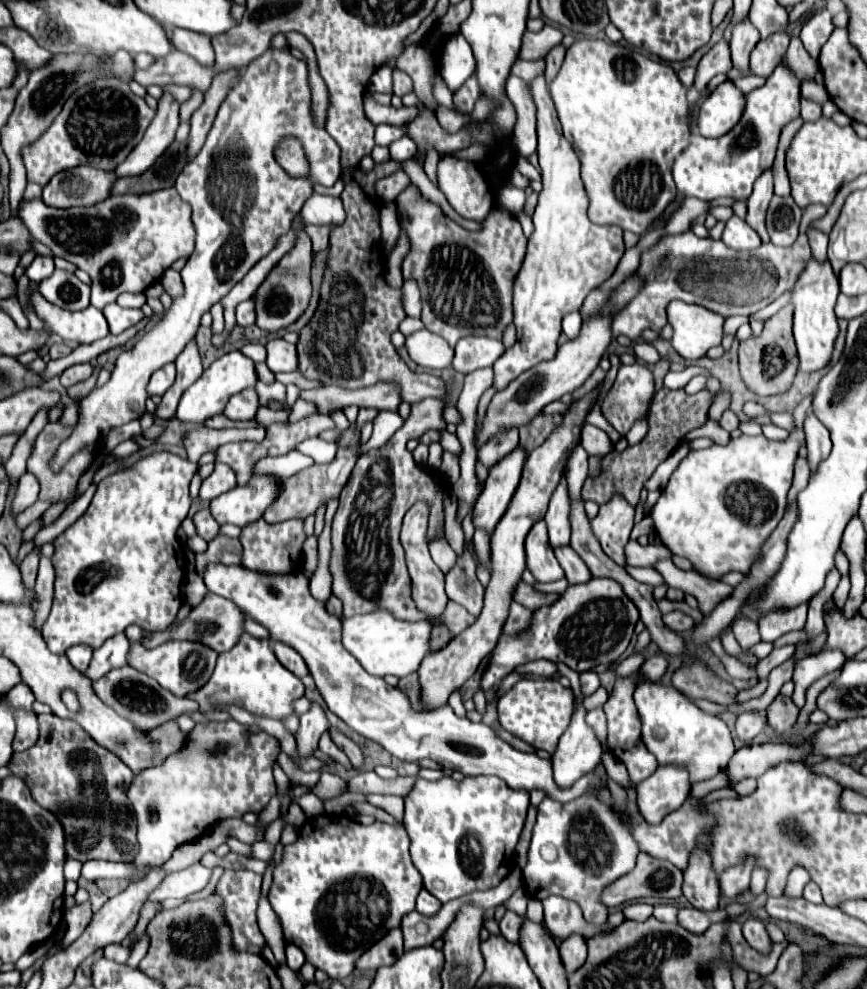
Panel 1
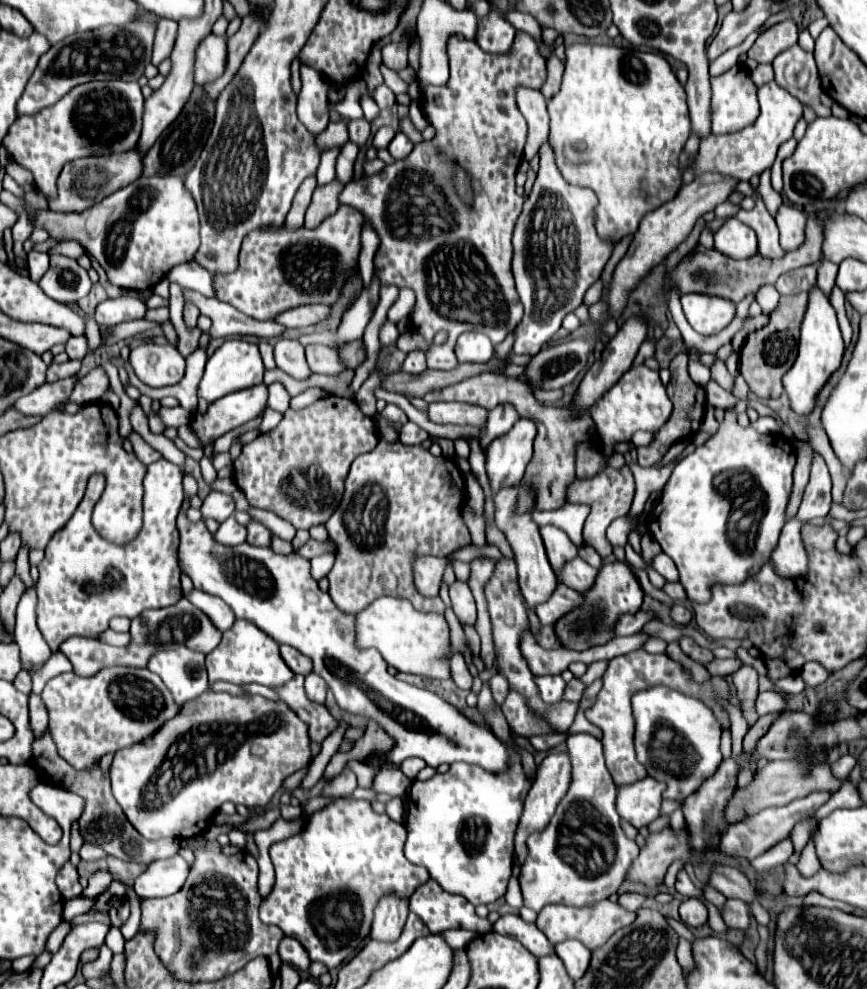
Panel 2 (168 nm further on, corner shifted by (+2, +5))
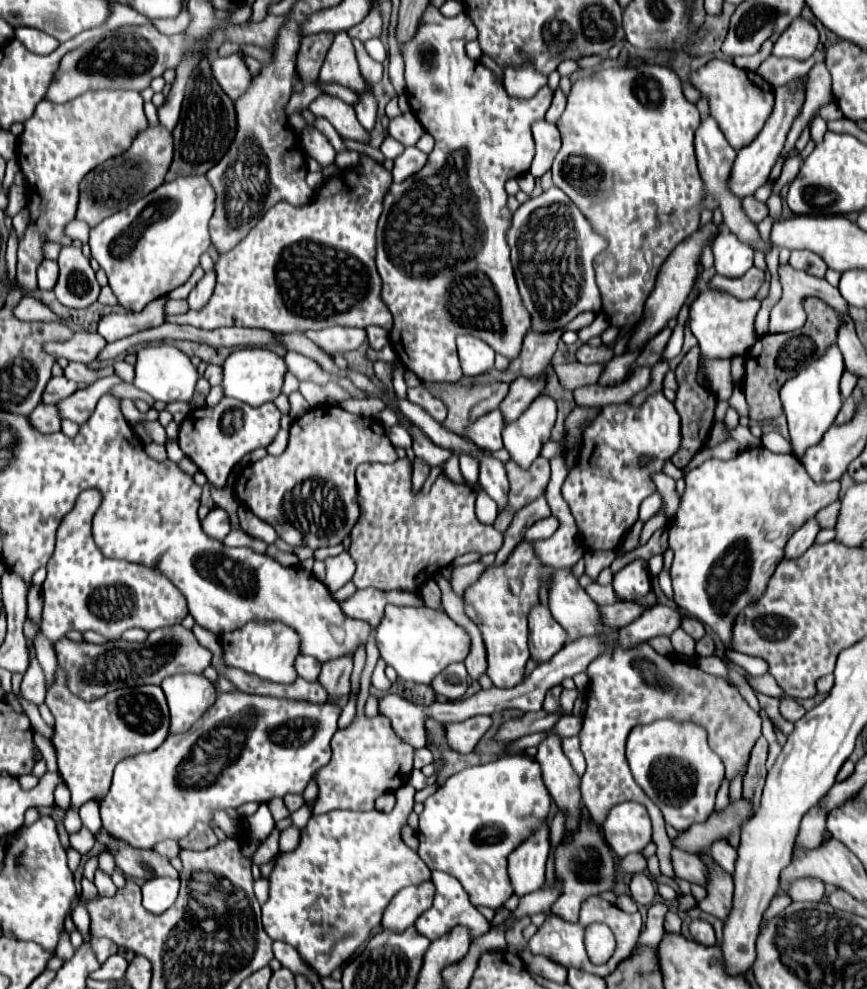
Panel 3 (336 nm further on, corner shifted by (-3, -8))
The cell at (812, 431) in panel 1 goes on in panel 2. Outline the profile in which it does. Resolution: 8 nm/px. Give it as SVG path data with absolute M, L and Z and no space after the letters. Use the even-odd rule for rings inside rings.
M813 451L811 459L811 479L807 483L797 519L809 521L813 517L823 517L831 509L831 475L825 459Z

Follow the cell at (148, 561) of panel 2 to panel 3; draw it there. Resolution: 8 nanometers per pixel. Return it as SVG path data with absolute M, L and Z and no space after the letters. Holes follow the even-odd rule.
M98 490L82 492L76 506L58 526L56 548L46 564L48 576L42 584L42 632L52 642L58 642L70 630L92 630L108 640L114 640L130 628L152 632L162 626L180 624L188 614L182 594L178 594L174 584L168 578L162 578L158 570L130 564L126 560L110 560L96 548L90 530L92 516L100 502L102 496Z

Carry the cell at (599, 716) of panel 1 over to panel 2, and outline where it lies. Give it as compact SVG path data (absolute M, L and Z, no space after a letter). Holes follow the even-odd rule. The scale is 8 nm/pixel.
M575 733L567 739L567 749L573 755L573 785L557 805L549 825L529 837L529 853L519 875L525 907L537 913L549 903L591 907L609 899L617 893L633 857L639 853L637 843L621 829L615 809L617 785L607 771L601 741L589 733Z

